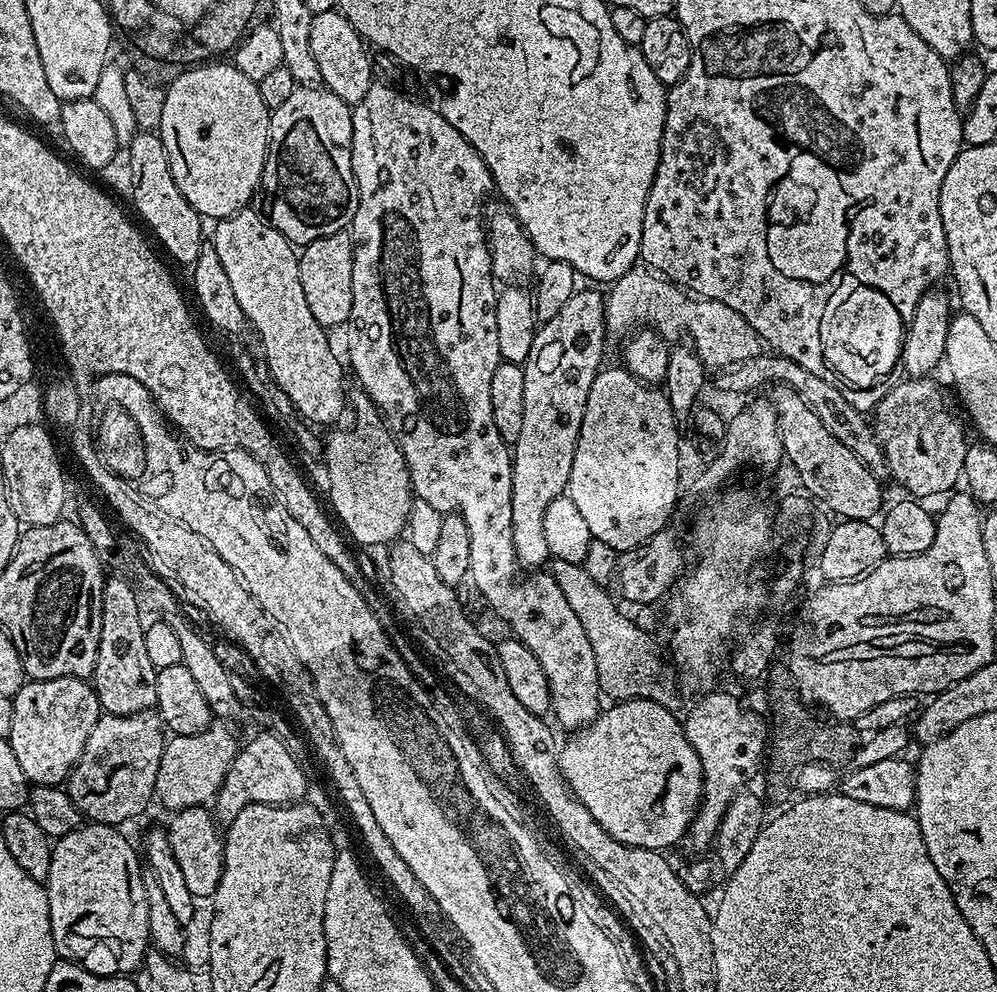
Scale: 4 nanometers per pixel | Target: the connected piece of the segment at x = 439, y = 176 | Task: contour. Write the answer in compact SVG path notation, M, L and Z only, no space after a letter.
M373 82L370 90L366 90L366 98L358 101L352 109L352 169L358 186L358 206L350 225L352 233L352 253L354 254L354 302L350 306L348 324L348 360L350 372L356 375L361 389L380 409L385 424L392 432L396 445L402 450L404 461L408 467L408 477L412 479L412 491L415 499L421 499L434 506L434 510L445 513L456 513L465 519L470 534L470 580L476 583L478 591L484 595L484 600L508 623L508 628L515 639L520 640L538 658L542 670L546 674L546 682L552 695L551 715L556 715L555 723L567 730L579 730L591 724L602 711L602 693L598 682L598 662L594 662L594 650L586 639L586 630L582 630L582 622L574 610L570 610L570 602L566 602L566 594L562 594L562 586L552 576L551 571L536 570L525 578L521 584L512 584L516 580L518 565L514 554L514 538L512 537L512 454L509 445L498 434L494 426L494 406L490 406L490 382L494 378L494 370L502 363L498 350L497 319L495 304L498 293L497 285L492 275L492 259L488 253L486 239L486 205L488 195L493 195L494 185L492 175L484 159L474 150L450 122L446 122L439 110L423 104L420 100L411 100L404 92L391 88L388 84Z

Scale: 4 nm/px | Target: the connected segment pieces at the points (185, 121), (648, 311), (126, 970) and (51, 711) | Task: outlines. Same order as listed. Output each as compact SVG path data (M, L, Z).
M205 62L199 66L189 67L179 73L181 76L176 81L173 79L167 85L165 105L162 106L161 124L158 129L160 141L166 150L166 158L170 162L170 174L174 174L174 182L178 186L178 190L182 190L182 198L186 198L186 202L190 202L190 206L194 206L194 210L199 212L201 217L212 216L213 221L222 220L226 216L232 216L235 212L239 212L241 208L249 207L251 200L248 199L251 198L252 191L261 187L264 175L264 159L268 153L268 117L270 115L270 109L262 102L259 83L246 78L246 74L242 74L242 70L238 70L235 63L218 63Z
M644 266L633 268L607 289L604 323L609 333L647 326L665 338L673 338L679 332L688 331L692 335L691 343L700 356L700 361L708 370L740 364L746 357L755 356L758 352L758 337L749 329L746 318L730 310L730 306L722 306L722 302L693 298L685 289Z
M84 822L70 834L59 837L52 845L50 874L46 881L50 930L57 957L64 962L81 964L99 976L135 973L150 951L142 860L137 849L135 852L131 842L120 832L116 826Z
M71 676L70 678L50 678L49 680L33 680L29 679L18 690L18 694L12 697L12 705L14 706L14 723L10 726L10 734L7 742L14 750L14 758L18 758L18 766L22 766L22 774L26 774L29 785L35 786L38 784L55 784L57 786L63 785L67 781L68 776L72 772L72 768L79 761L80 755L86 740L90 737L91 730L98 722L98 718L102 715L102 709L98 698L96 697L96 690L92 687L87 679L79 680Z

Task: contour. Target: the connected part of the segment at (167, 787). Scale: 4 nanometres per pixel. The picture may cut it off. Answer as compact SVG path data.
M220 722L208 725L205 732L193 736L172 736L164 745L161 766L157 774L155 799L171 810L201 807L200 796L215 797L220 783L236 757L238 743L232 737L231 727Z

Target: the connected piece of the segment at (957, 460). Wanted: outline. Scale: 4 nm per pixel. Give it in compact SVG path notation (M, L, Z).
M904 378L904 381L893 383L882 402L874 409L874 427L876 437L884 451L884 463L887 471L905 488L912 498L924 496L940 496L951 493L961 483L964 475L964 459L970 443L969 437L964 437L965 421L952 413L952 404L948 396L935 384L932 378Z

